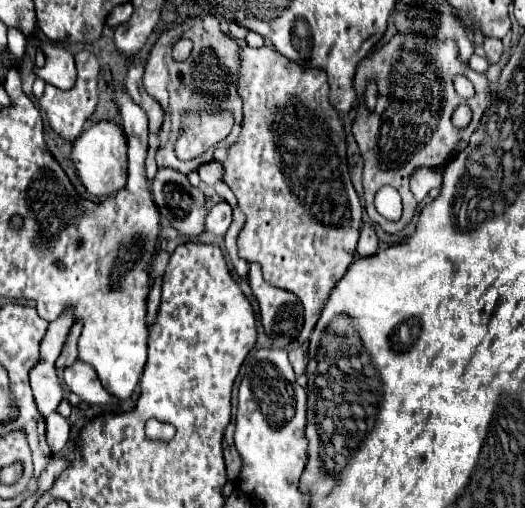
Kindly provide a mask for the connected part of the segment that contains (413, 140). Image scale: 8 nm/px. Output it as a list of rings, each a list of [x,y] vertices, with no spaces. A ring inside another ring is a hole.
[[[395,34],[387,44],[377,48],[359,64],[355,76],[355,88],[359,94],[363,94],[369,80],[375,80],[379,88],[377,106],[373,112],[359,106],[359,116],[353,122],[353,136],[363,158],[365,210],[369,218],[387,234],[397,234],[411,222],[417,208],[417,202],[409,190],[409,176],[417,168],[443,168],[467,148],[469,136],[479,126],[479,120],[487,108],[491,90],[487,76],[471,70],[469,64],[459,58],[457,42],[443,40],[439,44],[429,44],[425,38],[417,38],[413,34]],[[455,74],[465,74],[475,86],[475,96],[467,100],[473,110],[473,120],[465,130],[457,130],[451,124],[453,108],[459,102],[465,102],[453,88]],[[381,186],[393,186],[401,194],[403,216],[399,222],[387,222],[375,212],[373,196]]]

